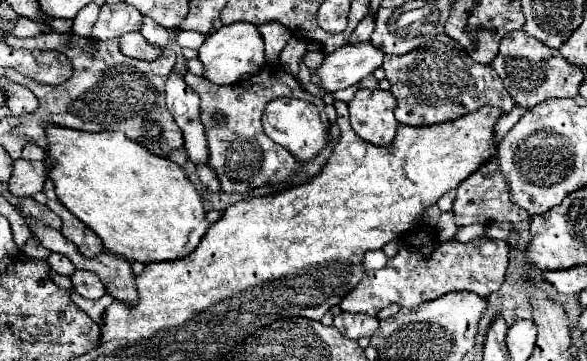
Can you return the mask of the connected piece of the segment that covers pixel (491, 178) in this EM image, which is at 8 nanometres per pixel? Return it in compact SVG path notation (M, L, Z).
M493 157L487 165L481 165L469 179L465 179L457 187L457 197L453 203L453 215L455 215L457 227L465 227L465 225L473 225L473 223L487 225L491 221L519 223L519 221L529 219L529 213L521 211L521 207L517 207L515 203L509 201L509 191L505 185L505 177L501 175L501 171L497 167L497 157Z

